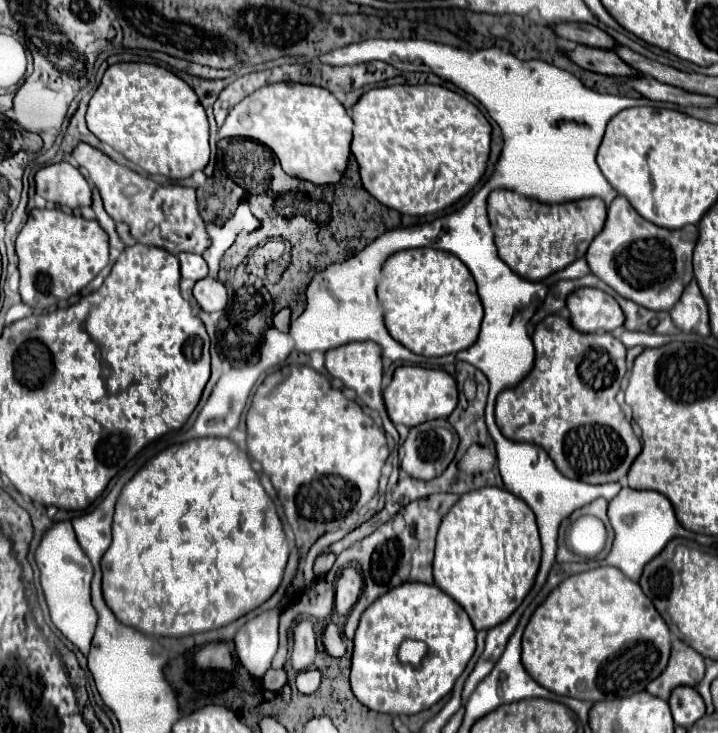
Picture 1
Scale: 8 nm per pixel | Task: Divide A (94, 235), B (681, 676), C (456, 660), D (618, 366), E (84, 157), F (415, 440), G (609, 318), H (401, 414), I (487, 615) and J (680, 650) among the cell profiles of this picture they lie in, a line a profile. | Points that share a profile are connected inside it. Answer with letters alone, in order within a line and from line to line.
A
B J
C
D
E
F
G
H
I

